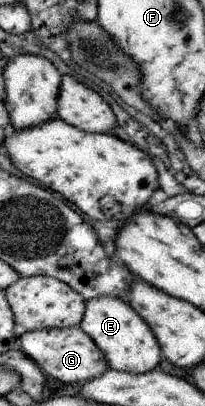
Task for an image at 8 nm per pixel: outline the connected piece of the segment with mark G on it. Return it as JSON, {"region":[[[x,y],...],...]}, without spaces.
{"region":[[[79,325],[25,332],[18,338],[18,342],[21,351],[32,359],[44,374],[65,384],[81,385],[110,369],[103,351]]]}

